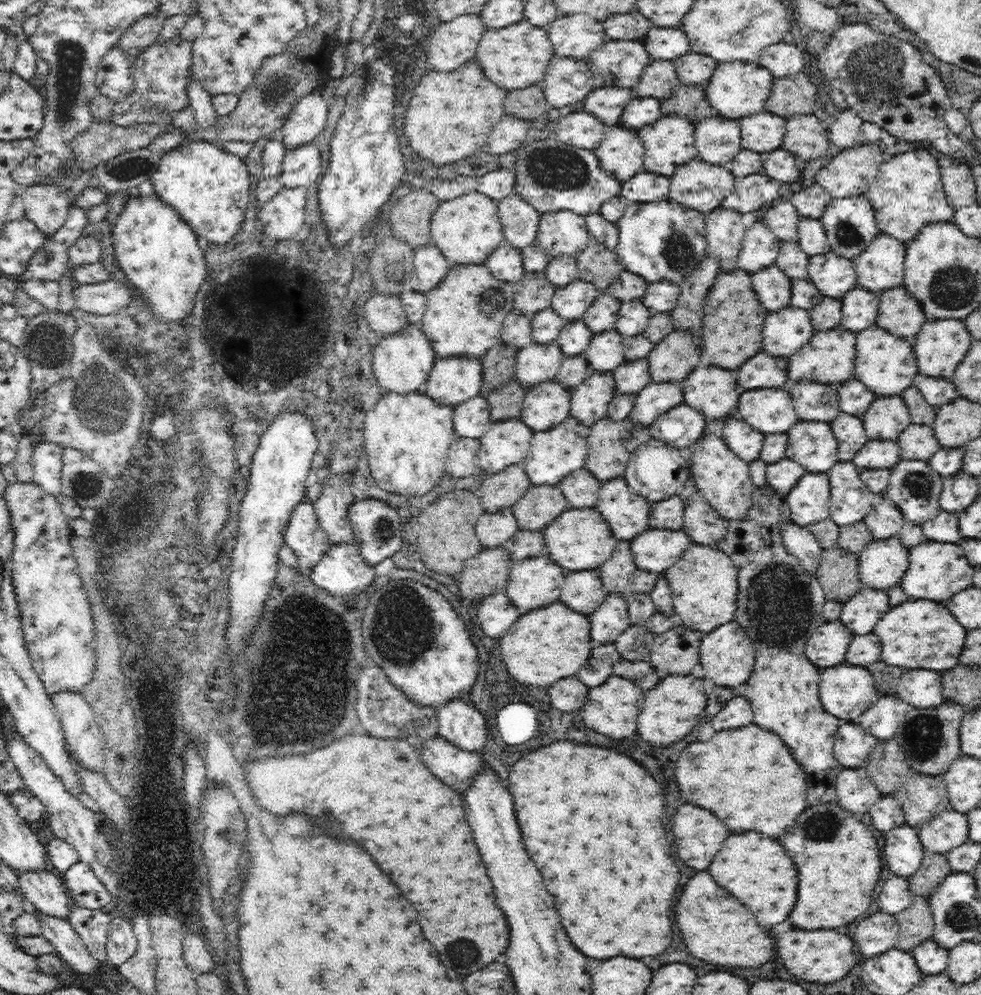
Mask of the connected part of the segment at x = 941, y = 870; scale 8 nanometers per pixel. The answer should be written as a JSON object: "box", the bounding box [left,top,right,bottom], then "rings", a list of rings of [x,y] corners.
{"box":[910,852,953,897],"rings":[[[924,852],[923,859],[910,878],[910,890],[913,896],[928,897],[934,894],[938,885],[953,873],[947,861],[947,853]]]}

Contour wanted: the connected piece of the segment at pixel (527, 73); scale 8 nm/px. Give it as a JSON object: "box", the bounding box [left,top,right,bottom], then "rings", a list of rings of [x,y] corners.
{"box":[474,20,554,90],"rings":[[[522,20],[506,28],[484,30],[474,60],[478,67],[484,68],[482,72],[492,84],[502,86],[506,90],[518,90],[543,81],[554,54],[547,37],[547,28],[536,27]]]}

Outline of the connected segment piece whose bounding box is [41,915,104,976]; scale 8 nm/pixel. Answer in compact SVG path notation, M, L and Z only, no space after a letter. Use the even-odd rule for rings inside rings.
M42 917L42 935L56 947L56 954L59 955L72 970L90 976L96 974L104 966L94 958L86 948L80 935L72 928L68 920L50 919Z

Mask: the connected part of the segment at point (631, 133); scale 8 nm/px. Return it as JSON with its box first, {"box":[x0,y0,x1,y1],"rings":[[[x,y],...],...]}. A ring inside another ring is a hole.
{"box":[593,126,645,186],"rings":[[[620,126],[607,128],[606,138],[593,154],[598,158],[602,171],[616,179],[620,186],[643,171],[645,149],[637,131]]]}

